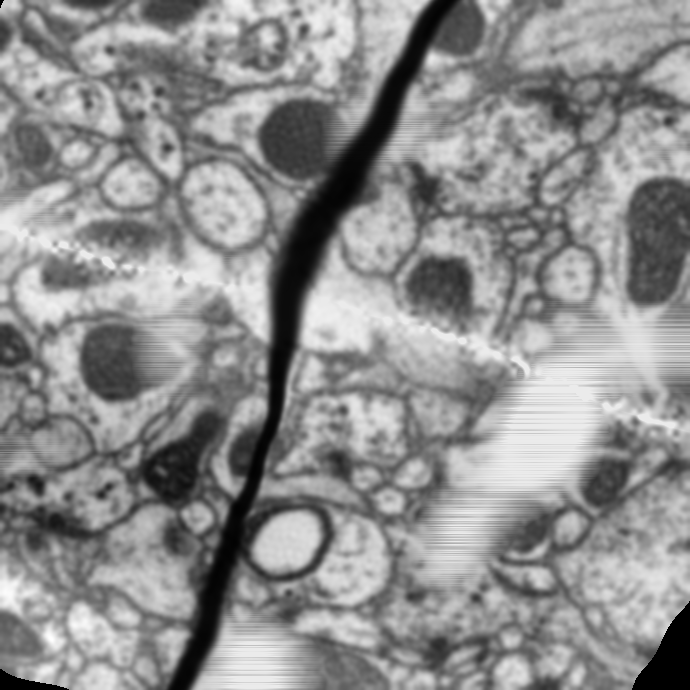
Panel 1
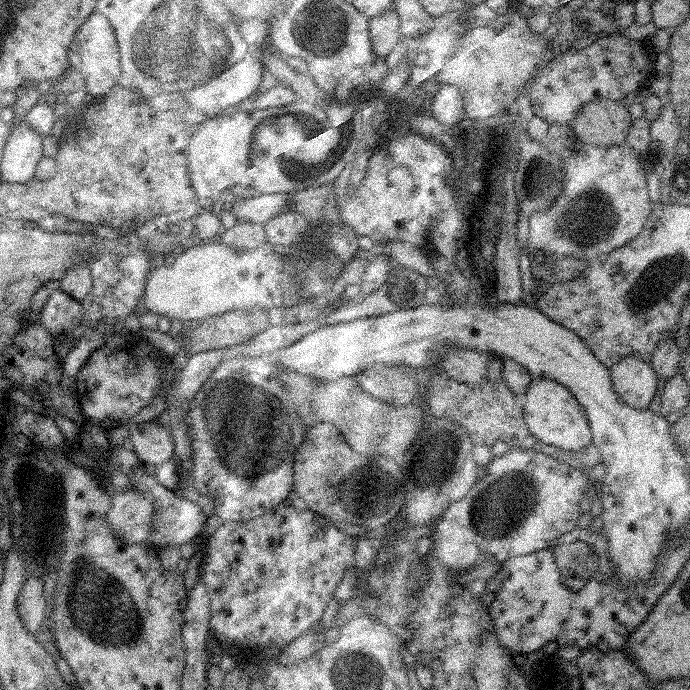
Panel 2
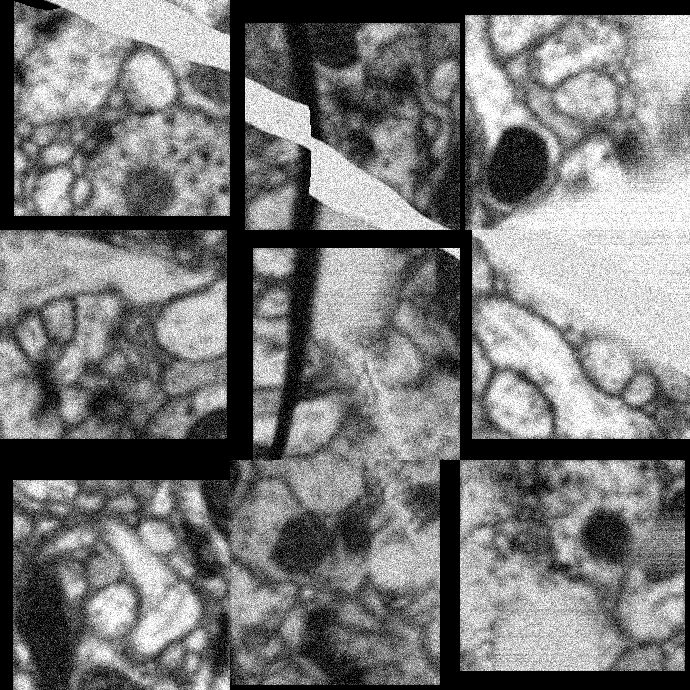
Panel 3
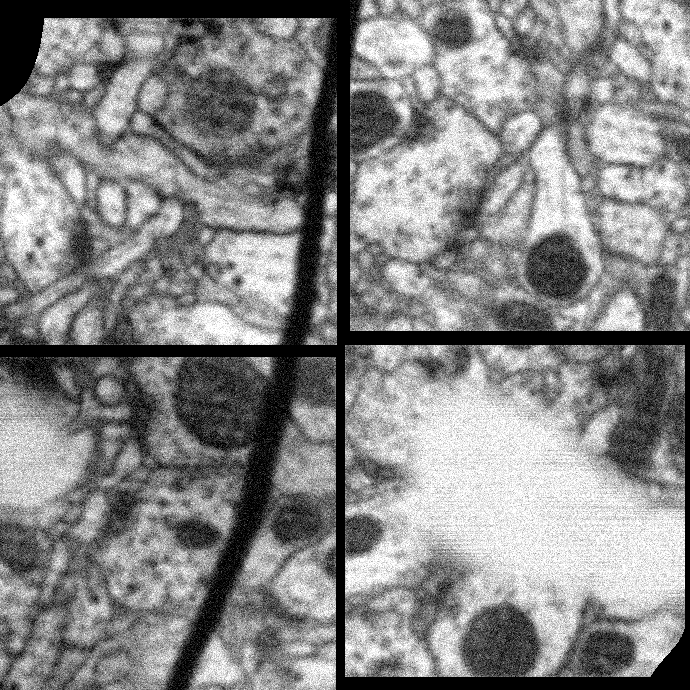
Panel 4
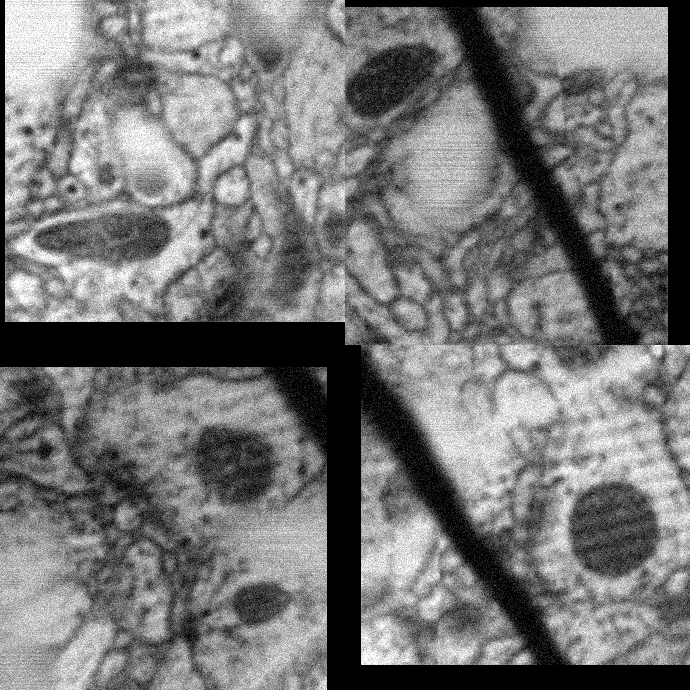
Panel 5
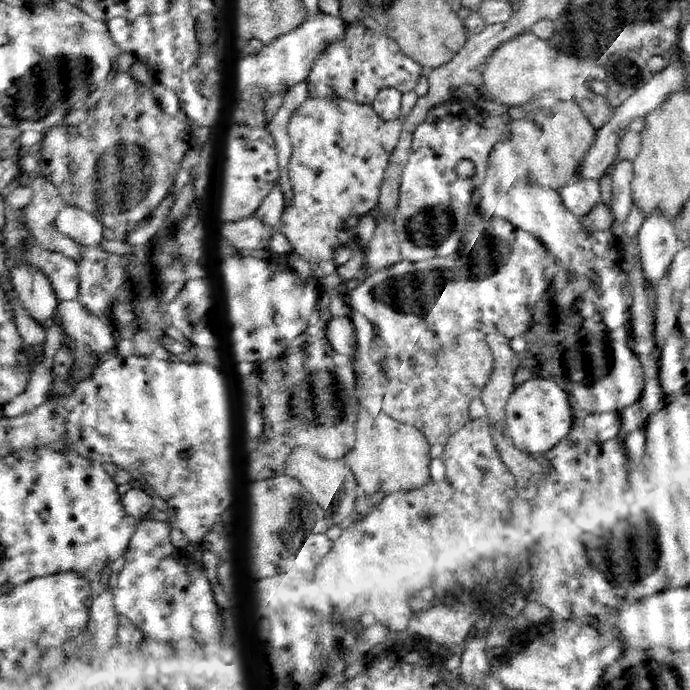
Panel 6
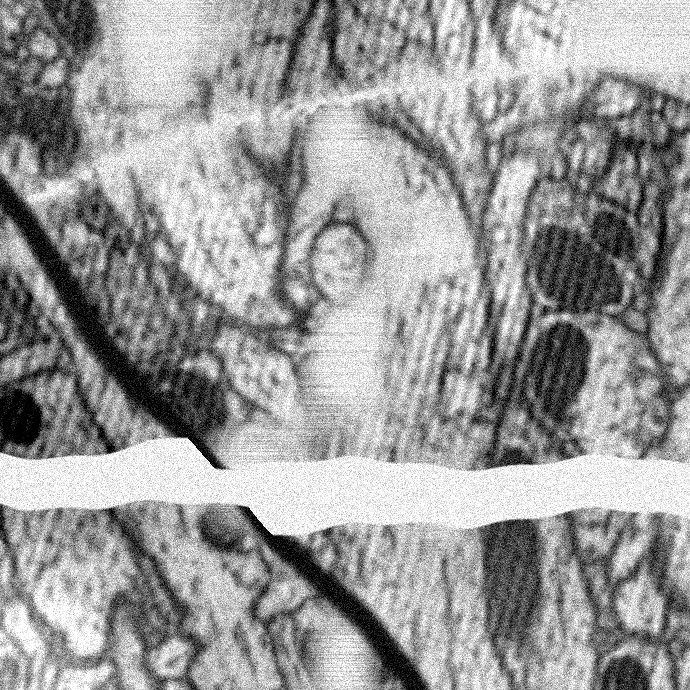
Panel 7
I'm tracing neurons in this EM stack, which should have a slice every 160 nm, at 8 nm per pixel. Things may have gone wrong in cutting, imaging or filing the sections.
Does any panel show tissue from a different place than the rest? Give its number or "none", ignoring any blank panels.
7

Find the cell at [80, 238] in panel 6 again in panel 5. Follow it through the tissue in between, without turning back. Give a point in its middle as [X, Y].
[406, 214]

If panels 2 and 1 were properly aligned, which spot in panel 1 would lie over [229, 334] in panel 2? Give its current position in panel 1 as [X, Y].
[455, 402]

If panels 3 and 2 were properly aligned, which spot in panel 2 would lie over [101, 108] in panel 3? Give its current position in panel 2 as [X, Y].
[64, 84]

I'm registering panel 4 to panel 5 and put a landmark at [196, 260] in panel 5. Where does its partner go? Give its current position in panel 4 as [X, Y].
[548, 370]

